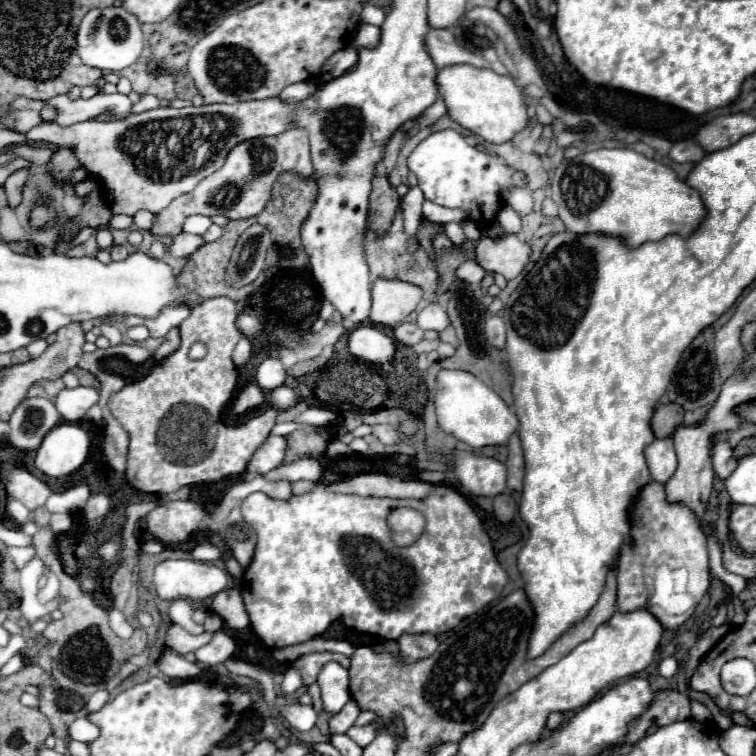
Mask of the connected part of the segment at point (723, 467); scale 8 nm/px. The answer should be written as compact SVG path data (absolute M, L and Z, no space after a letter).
M727 441L713 443L713 469L721 479L727 479L737 467L737 459L733 457L733 447Z

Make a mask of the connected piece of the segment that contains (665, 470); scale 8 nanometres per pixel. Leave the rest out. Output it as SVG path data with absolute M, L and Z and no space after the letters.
M673 437L655 439L645 447L645 459L649 465L649 473L655 481L667 483L667 479L675 473L677 455L673 449Z

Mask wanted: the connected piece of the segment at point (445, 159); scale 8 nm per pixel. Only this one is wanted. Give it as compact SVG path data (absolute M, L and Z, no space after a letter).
M453 129L435 131L427 139L423 139L409 155L407 165L417 175L425 199L443 207L457 207L467 211L469 217L481 227L493 223L497 211L503 207L503 189L511 185L527 187L523 173L503 165L497 155L471 147L465 137Z

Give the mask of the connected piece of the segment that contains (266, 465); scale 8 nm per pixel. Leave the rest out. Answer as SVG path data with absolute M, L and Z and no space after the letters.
M269 435L265 439L265 443L251 457L247 471L253 471L253 473L261 473L263 475L263 473L279 467L281 461L283 461L283 457L285 457L285 439L283 437Z

